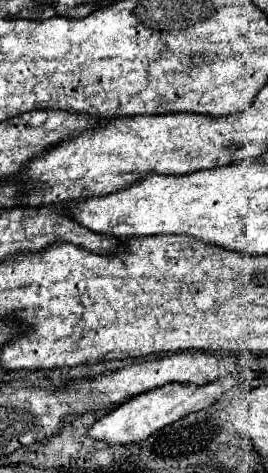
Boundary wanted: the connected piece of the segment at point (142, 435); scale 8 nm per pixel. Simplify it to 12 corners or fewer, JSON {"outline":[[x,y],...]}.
{"outline":[[164,384],[120,404],[90,430],[108,444],[142,442],[236,386]]}

